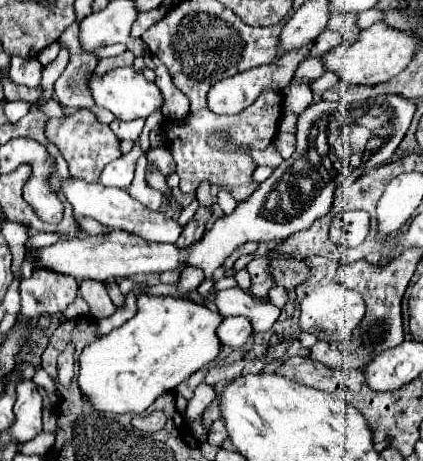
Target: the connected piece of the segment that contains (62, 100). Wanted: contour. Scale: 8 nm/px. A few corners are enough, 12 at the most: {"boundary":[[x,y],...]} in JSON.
{"boundary":[[72,23],[58,41],[70,61],[54,83],[68,109],[90,109],[101,123],[115,116],[94,103],[88,77],[98,65],[78,45]]}

